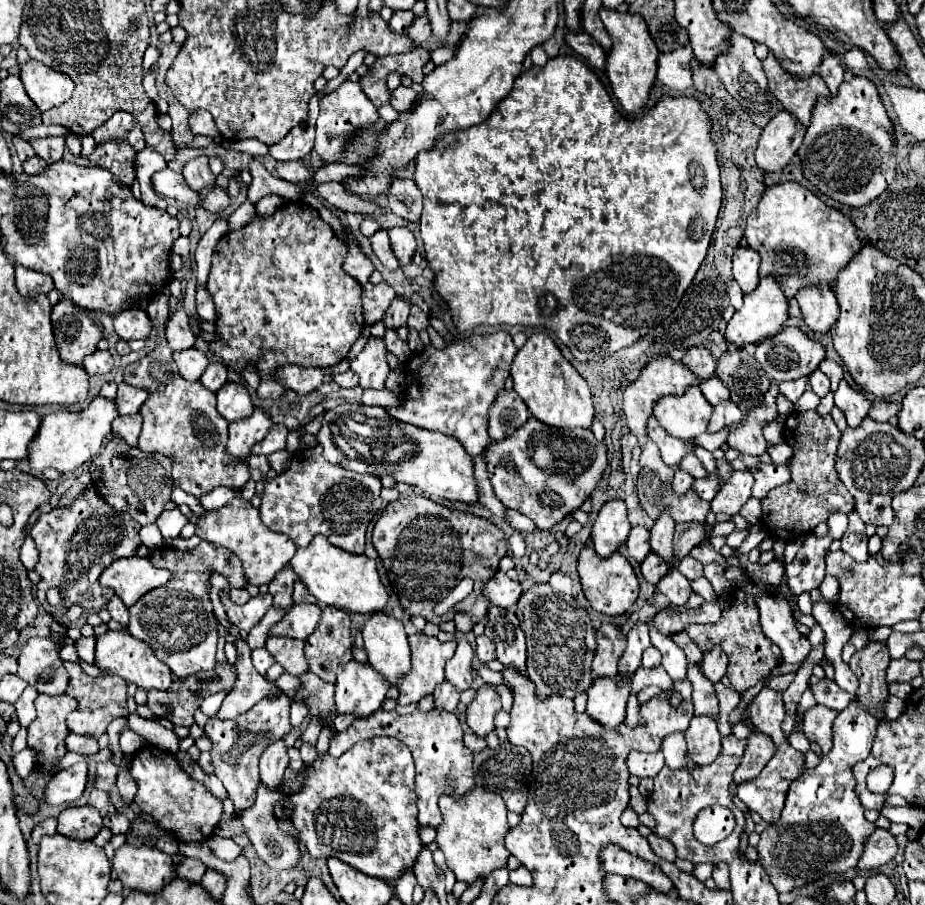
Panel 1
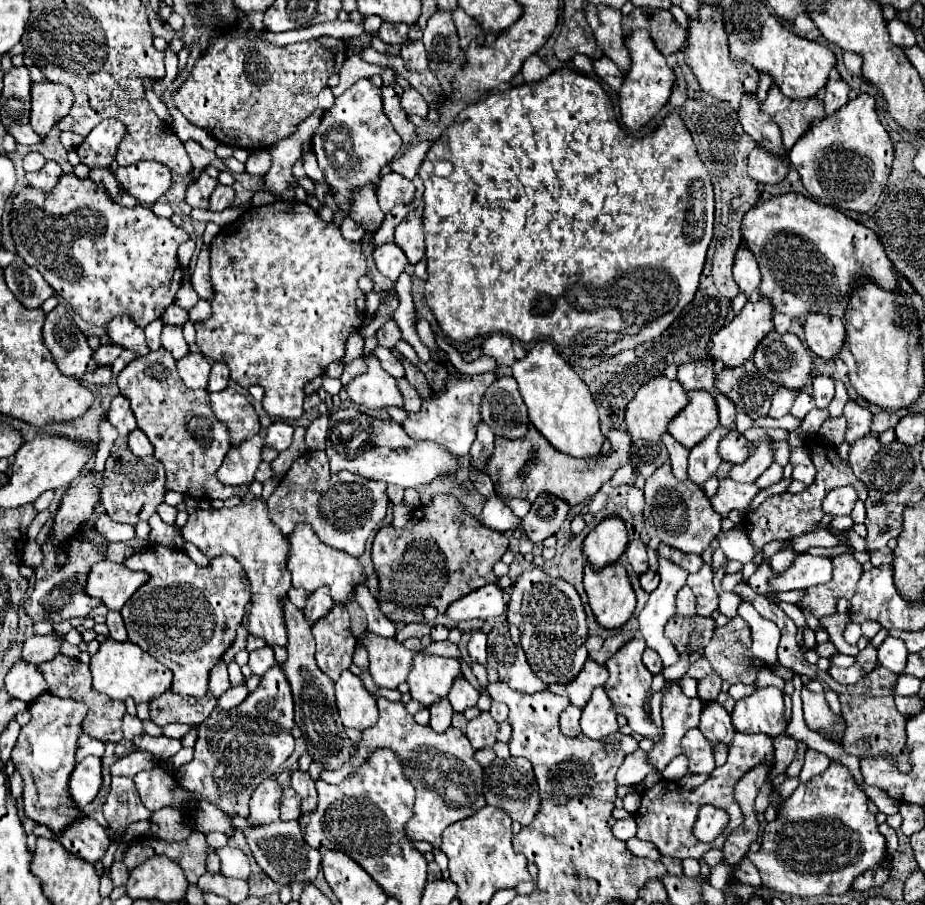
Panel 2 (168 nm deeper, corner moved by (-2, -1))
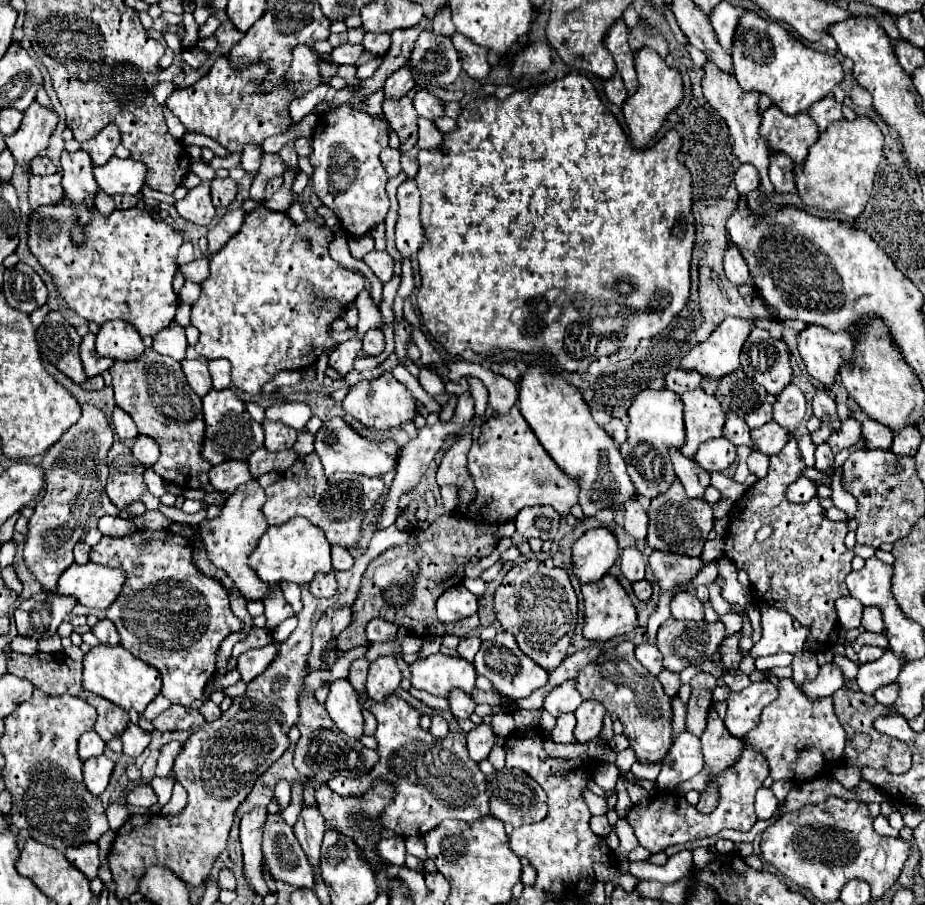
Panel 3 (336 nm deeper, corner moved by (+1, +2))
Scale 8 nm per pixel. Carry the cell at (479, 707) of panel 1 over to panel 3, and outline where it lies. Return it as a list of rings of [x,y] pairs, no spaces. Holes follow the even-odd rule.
[[[478,724],[468,732],[468,754],[474,762],[480,762],[488,758],[488,752],[492,750],[496,742],[496,736],[492,732],[490,724]]]

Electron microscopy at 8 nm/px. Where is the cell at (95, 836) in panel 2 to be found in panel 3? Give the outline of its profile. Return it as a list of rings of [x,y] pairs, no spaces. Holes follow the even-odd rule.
[[[82,844],[82,846],[72,846],[66,850],[66,858],[80,870],[84,872],[90,880],[94,876],[98,876],[98,868],[100,868],[100,850],[98,844]]]

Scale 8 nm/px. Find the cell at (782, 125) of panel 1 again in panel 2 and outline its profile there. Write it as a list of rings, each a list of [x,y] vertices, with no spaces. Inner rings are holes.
[[[755,147],[749,153],[747,175],[757,183],[763,183],[763,185],[781,183],[787,177],[787,171],[789,171],[789,161],[773,159],[771,153],[763,151],[761,147]]]

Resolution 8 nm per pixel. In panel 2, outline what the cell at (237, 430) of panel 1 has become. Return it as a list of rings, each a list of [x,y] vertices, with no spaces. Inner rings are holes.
[[[255,435],[253,439],[247,439],[239,447],[231,447],[225,455],[223,465],[217,471],[217,479],[223,485],[251,485],[255,481],[255,471],[261,463],[261,447],[263,439]]]

